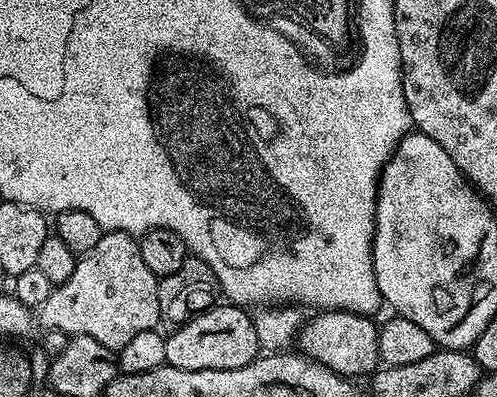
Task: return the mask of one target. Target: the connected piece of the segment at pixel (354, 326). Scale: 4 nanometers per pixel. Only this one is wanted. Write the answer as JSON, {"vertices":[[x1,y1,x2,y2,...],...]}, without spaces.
{"vertices":[[325,309,323,312,317,313,320,314,317,318,309,317,307,321,305,321,304,325,301,326,300,332,298,335,298,350,299,353,303,354,306,358,315,358,318,364,322,364,326,368,330,368,334,372,338,372,339,374,344,375,345,378,351,378,353,380,360,380,360,377,365,374,365,376,371,376,376,373,378,367,381,365,380,361,380,349,378,348,378,336,380,335,380,331,378,329,377,323,372,323,373,319,369,317,367,314,355,314,354,312,350,312,349,310,327,310]]}

